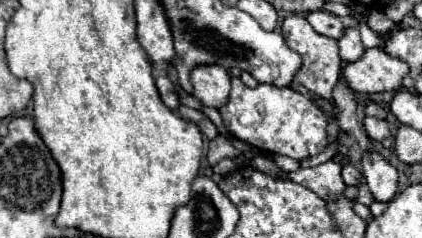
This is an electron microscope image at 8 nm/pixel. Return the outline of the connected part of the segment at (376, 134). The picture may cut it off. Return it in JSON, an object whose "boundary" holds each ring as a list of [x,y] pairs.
{"boundary":[[[365,116],[363,126],[365,126],[367,136],[369,136],[371,140],[375,140],[375,142],[383,142],[385,138],[389,138],[389,136],[391,136],[389,126],[373,126],[373,116]]]}

